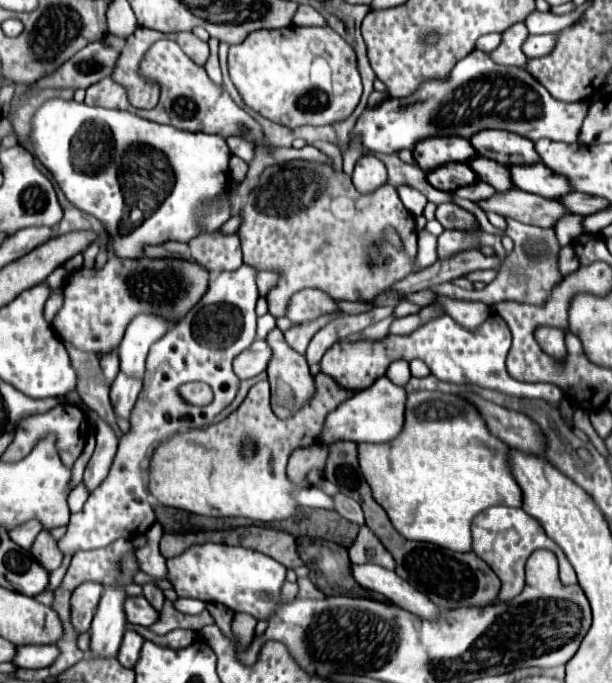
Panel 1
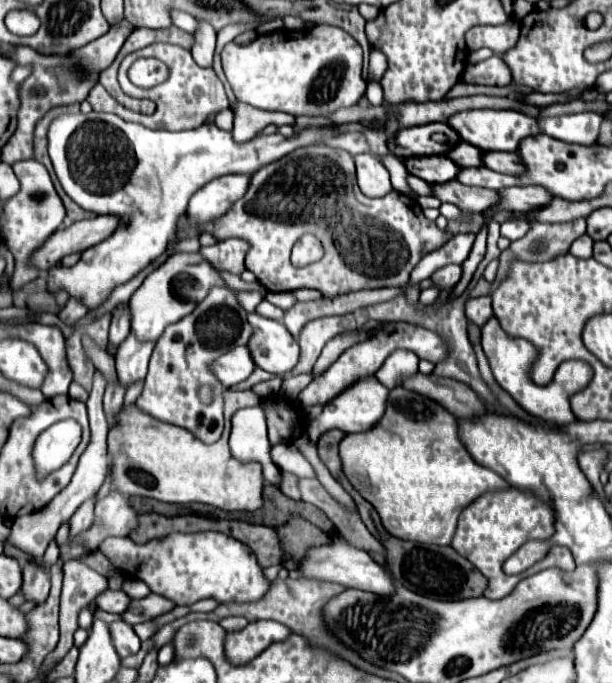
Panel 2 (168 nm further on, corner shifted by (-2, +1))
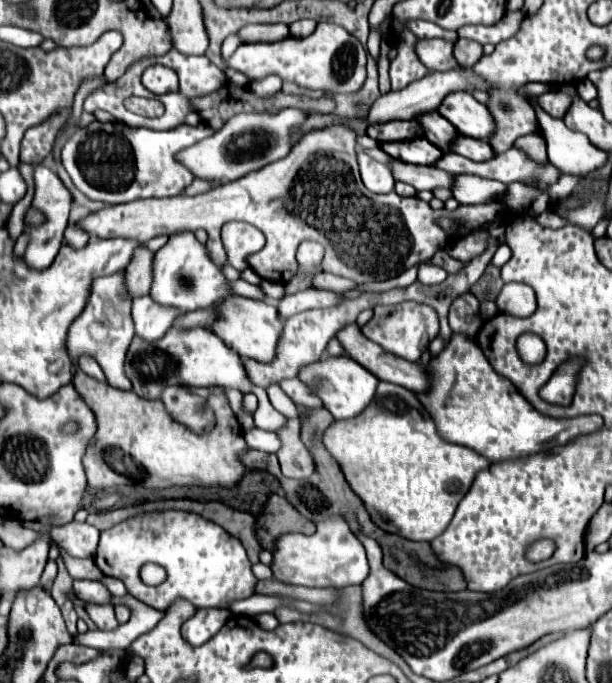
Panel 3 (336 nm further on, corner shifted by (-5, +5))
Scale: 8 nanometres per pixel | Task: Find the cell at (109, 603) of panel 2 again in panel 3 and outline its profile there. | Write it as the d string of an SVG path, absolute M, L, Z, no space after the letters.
M73 581L73 593L87 603L109 603L109 591L99 581Z

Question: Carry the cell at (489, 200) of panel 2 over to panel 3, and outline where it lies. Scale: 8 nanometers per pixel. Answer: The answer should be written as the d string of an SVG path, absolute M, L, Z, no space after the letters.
M391 161L389 163L391 171L395 173L395 181L403 181L413 185L417 191L431 191L435 187L451 187L453 175L447 171L441 171L437 167L419 167L419 165L407 165L403 161Z

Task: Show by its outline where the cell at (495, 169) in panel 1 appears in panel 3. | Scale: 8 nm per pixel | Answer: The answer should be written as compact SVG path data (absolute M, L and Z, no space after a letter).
M427 111L423 115L415 115L415 119L419 125L423 125L427 141L431 141L441 151L449 151L451 141L457 137L457 129L445 117L441 117L437 111Z

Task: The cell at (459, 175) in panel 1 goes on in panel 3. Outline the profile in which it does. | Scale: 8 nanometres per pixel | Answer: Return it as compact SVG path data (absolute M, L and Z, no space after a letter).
M419 137L415 141L399 141L399 145L379 145L379 147L393 159L411 165L433 165L443 155L425 137Z

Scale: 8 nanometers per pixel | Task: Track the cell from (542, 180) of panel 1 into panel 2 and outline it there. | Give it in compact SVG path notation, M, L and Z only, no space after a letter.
M484 153L484 165L492 171L520 177L524 173L524 163L520 161L518 153Z

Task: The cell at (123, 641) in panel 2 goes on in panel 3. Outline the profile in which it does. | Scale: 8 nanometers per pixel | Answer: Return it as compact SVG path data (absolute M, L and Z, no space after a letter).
M85 603L85 611L89 613L91 621L101 631L111 631L111 629L115 629L119 625L117 619L115 619L115 613L113 613L113 605L91 605L91 603Z

